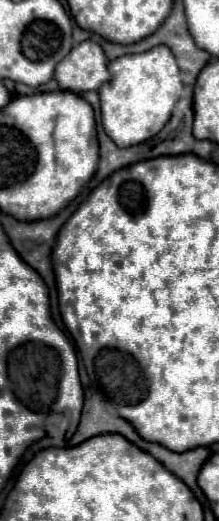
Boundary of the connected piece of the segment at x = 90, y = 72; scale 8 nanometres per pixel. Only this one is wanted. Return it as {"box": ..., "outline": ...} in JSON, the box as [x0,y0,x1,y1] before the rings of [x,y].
{"box":[55,41,111,93],"outline":[[[83,41],[55,69],[55,79],[63,91],[83,93],[95,91],[111,79],[107,71],[107,57],[93,41]]]}

